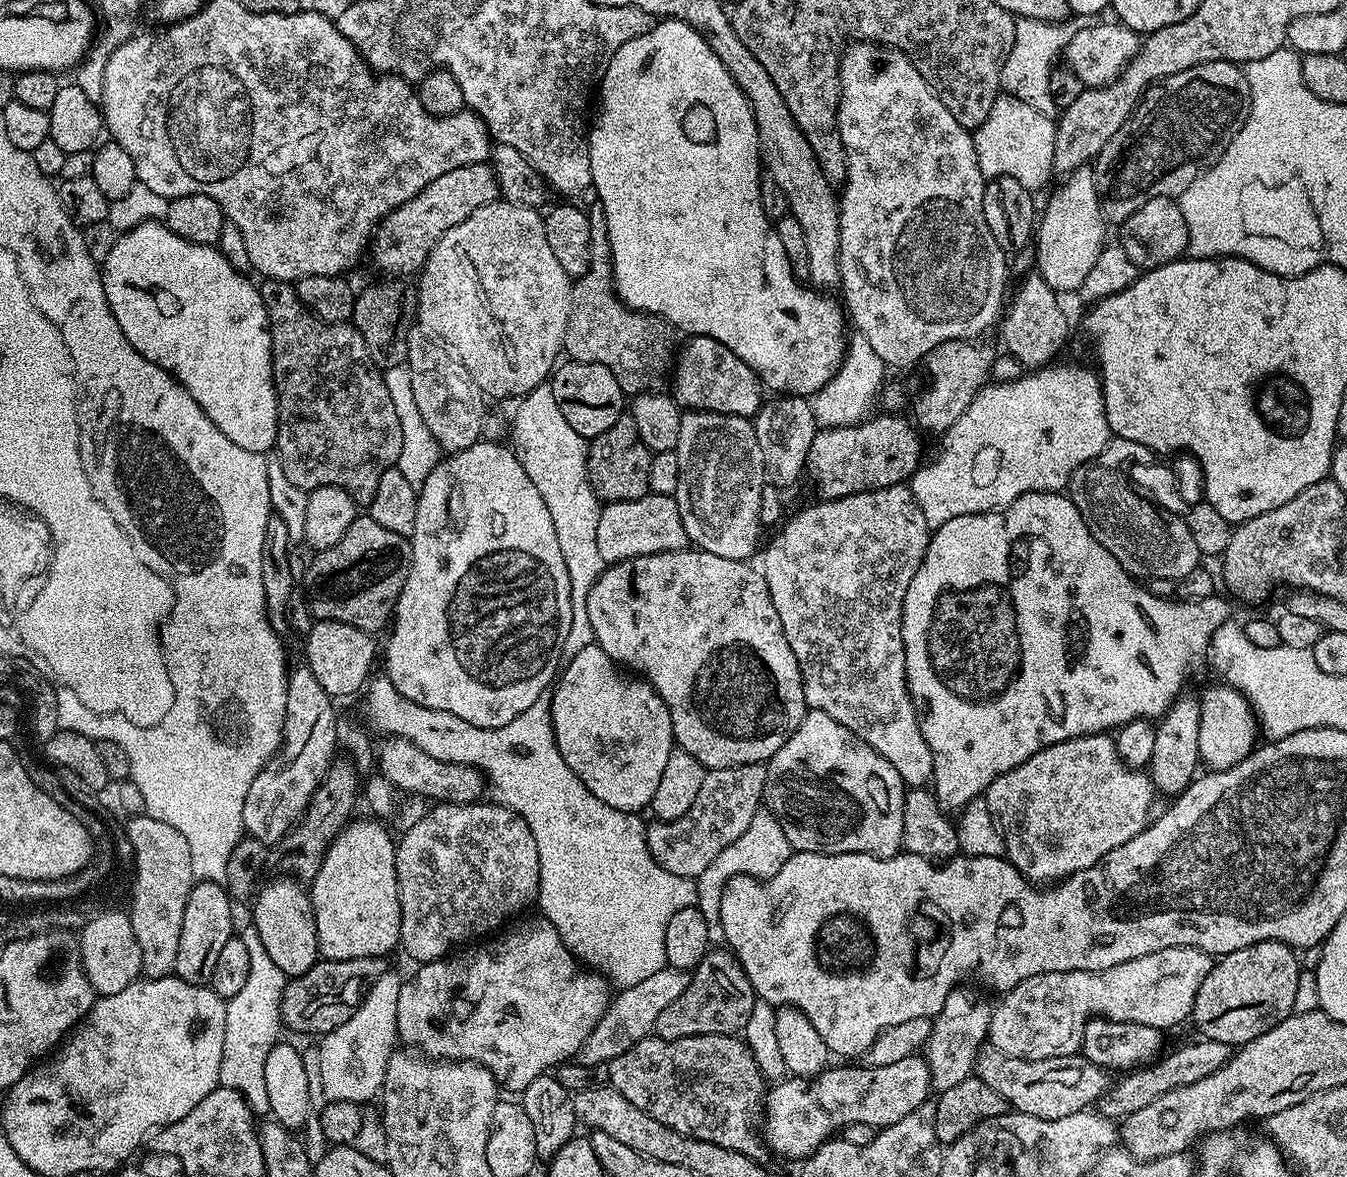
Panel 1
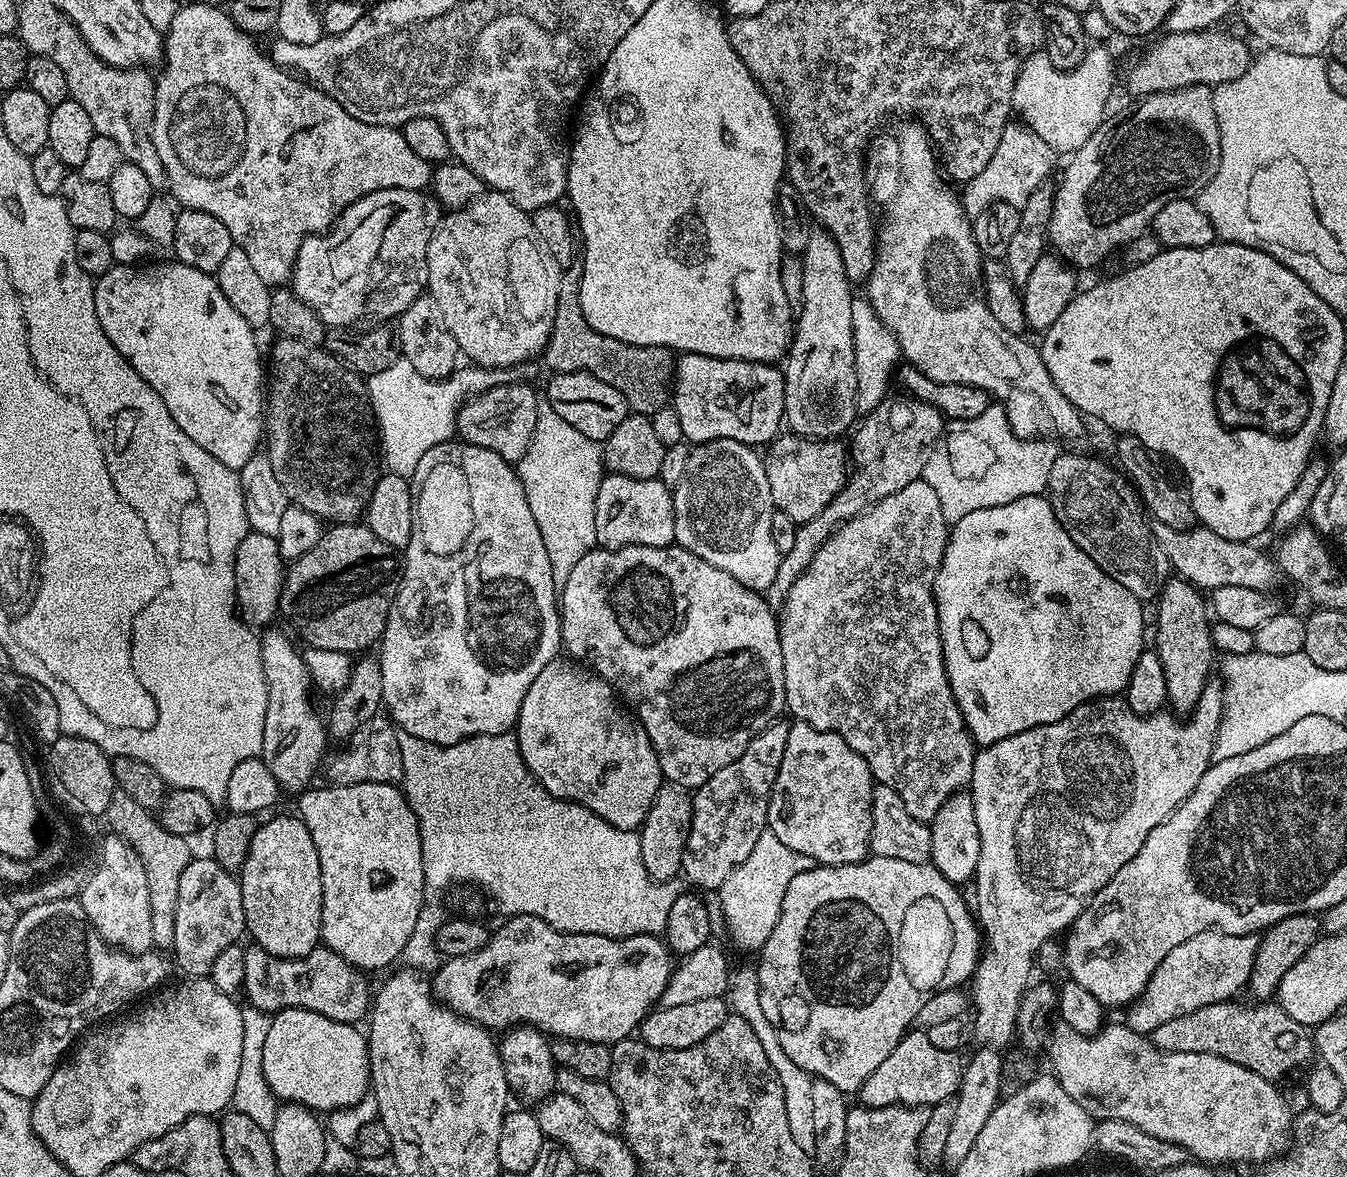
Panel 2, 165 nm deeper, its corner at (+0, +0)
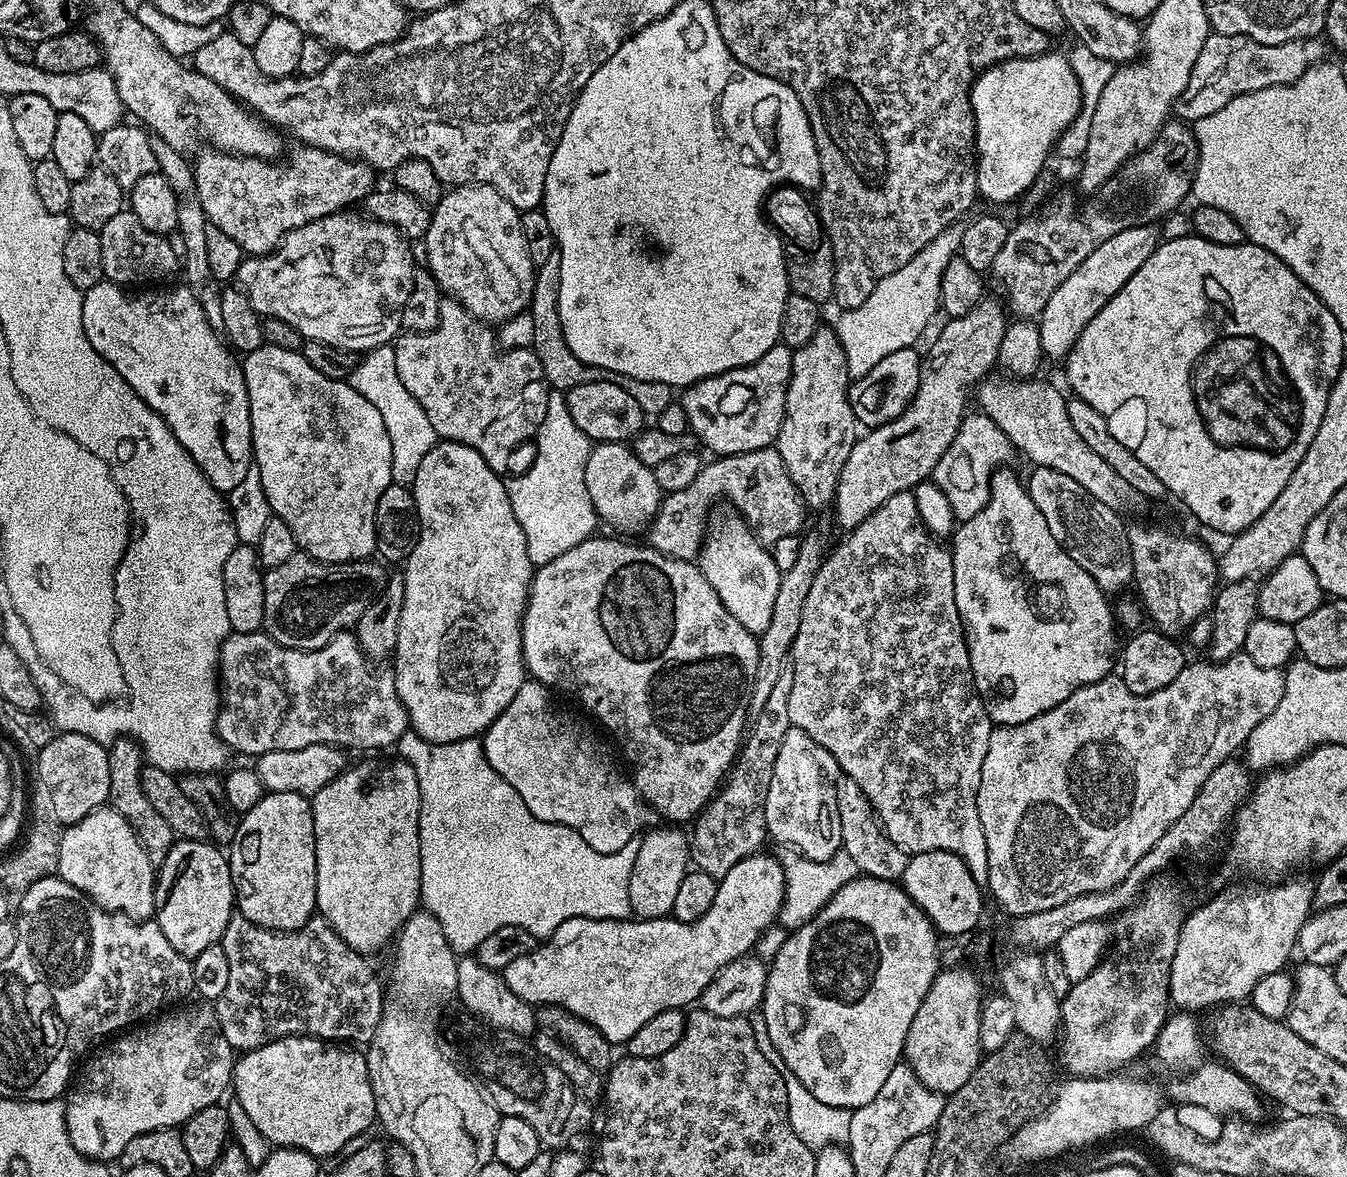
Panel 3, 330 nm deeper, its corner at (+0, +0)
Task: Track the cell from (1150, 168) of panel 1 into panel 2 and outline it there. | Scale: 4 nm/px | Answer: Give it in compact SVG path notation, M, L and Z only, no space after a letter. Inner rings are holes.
M1199 84L1198 86L1179 88L1173 92L1155 92L1149 96L1141 96L1135 101L1136 105L1133 106L1132 113L1125 120L1120 120L1113 126L1112 133L1108 133L1107 127L1102 126L1077 152L1071 153L1067 157L1068 165L1065 166L1064 173L1060 176L1060 185L1057 183L1054 188L1056 197L1054 198L1052 221L1048 227L1048 238L1051 247L1069 265L1080 269L1092 268L1095 264L1102 263L1104 256L1110 255L1115 248L1117 250L1123 249L1134 238L1138 238L1144 232L1149 231L1152 220L1158 214L1158 210L1162 210L1162 206L1166 206L1166 202L1195 197L1196 193L1207 186L1210 178L1214 178L1220 161L1220 127L1218 126L1218 114L1214 106L1213 93L1213 89L1209 85Z

